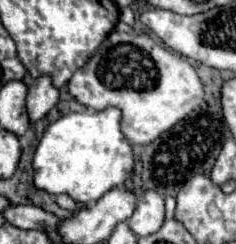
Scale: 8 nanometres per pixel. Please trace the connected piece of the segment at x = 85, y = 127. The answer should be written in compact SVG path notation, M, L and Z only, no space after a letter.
M120 110L74 112L50 124L36 148L34 186L48 194L68 194L76 202L96 202L104 192L122 186L132 170L132 148L120 130Z

